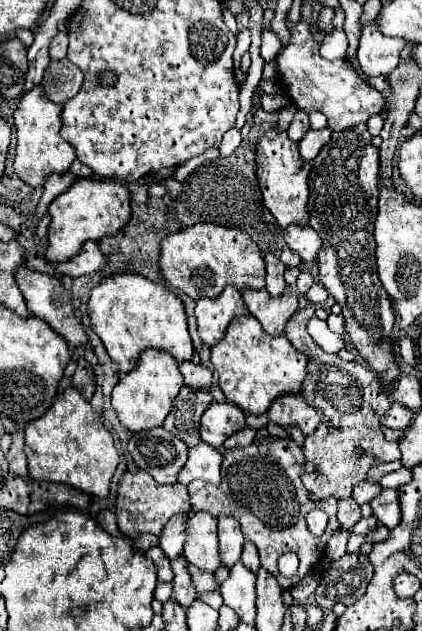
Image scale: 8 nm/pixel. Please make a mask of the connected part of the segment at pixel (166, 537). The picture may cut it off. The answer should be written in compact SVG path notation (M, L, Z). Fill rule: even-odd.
M192 512L172 516L172 520L164 526L164 532L160 536L160 548L166 552L168 558L176 558L182 554L184 542L186 542L186 524Z

